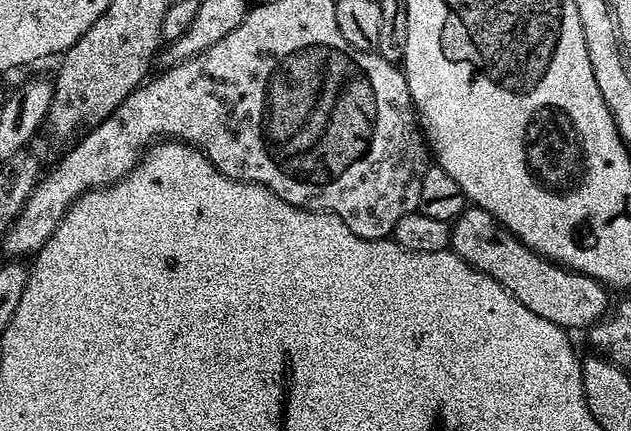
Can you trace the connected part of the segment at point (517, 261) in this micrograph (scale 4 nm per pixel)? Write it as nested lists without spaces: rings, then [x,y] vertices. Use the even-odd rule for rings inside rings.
[[[479,206],[464,209],[451,226],[451,244],[456,259],[468,262],[473,268],[485,272],[501,288],[505,288],[529,312],[537,312],[549,324],[557,324],[568,332],[586,331],[604,317],[609,310],[608,287],[596,278],[569,270],[557,262],[542,258],[515,234],[500,226],[498,220]]]

